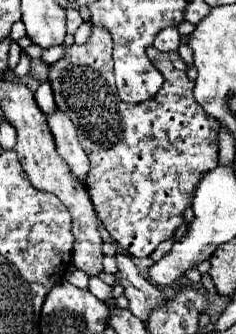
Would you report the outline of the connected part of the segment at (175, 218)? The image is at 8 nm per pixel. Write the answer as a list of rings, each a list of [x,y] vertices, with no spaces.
[[[95,26],[85,44],[73,44],[65,50],[65,56],[59,62],[49,66],[49,80],[57,108],[75,122],[79,130],[79,142],[91,162],[87,188],[99,220],[125,252],[135,258],[143,258],[175,234],[175,230],[183,224],[183,212],[191,208],[191,196],[195,194],[199,178],[217,166],[219,122],[203,114],[203,108],[199,102],[195,102],[193,82],[187,78],[187,64],[181,60],[181,56],[177,52],[161,52],[155,46],[149,46],[147,54],[155,68],[159,68],[159,72],[165,76],[161,90],[151,100],[125,104],[117,96],[112,47],[111,34]]]

